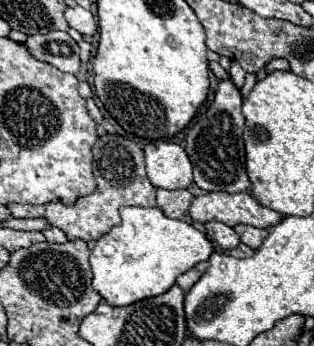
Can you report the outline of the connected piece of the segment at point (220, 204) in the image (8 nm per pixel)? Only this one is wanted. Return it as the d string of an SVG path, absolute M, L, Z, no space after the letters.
M209 192L197 196L189 208L189 216L201 224L219 220L229 226L249 224L255 228L273 228L283 220L281 214L261 206L249 192Z

